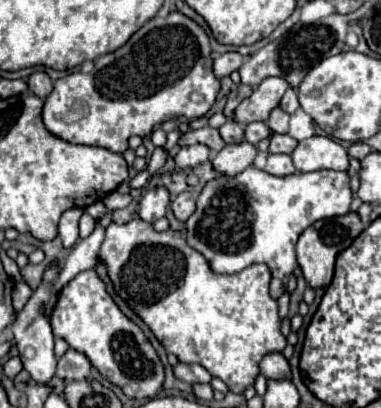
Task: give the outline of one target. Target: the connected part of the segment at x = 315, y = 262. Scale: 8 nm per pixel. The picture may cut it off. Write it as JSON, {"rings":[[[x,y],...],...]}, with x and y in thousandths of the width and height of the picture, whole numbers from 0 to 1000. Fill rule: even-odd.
{"rings":[[[911,522],[911,527],[895,527],[895,532],[827,542],[822,551],[811,551],[790,571],[790,581],[780,591],[780,640],[785,640],[785,654],[790,654],[795,679],[811,694],[811,703],[858,703],[869,694],[879,630],[900,610],[911,610],[948,566],[953,566],[953,547],[948,547],[942,527],[937,522]]]}

